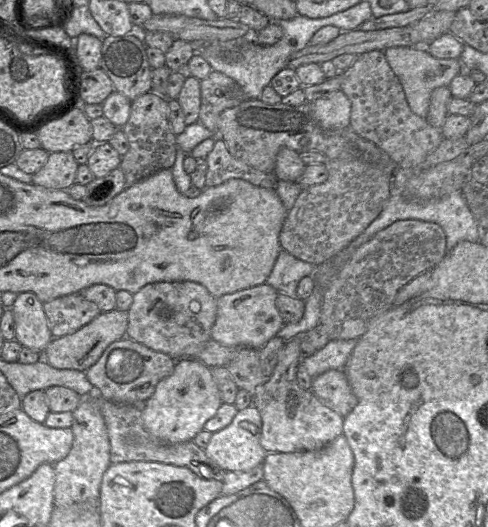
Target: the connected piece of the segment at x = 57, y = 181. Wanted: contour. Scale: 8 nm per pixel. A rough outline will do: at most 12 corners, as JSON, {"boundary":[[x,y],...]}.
{"boundary":[[72,152],[49,153],[32,184],[67,190],[76,183]]}

